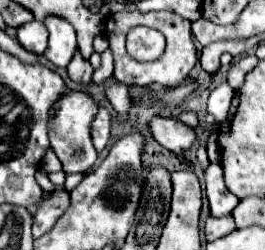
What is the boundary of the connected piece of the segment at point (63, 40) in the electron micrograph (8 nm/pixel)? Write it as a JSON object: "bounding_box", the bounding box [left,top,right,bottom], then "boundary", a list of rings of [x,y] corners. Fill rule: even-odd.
{"bounding_box":[43,17,77,67],"boundary":[[[47,17],[47,21],[43,23],[49,31],[49,47],[43,55],[57,67],[67,67],[73,53],[77,51],[75,29],[69,21],[63,21],[61,17]]]}

